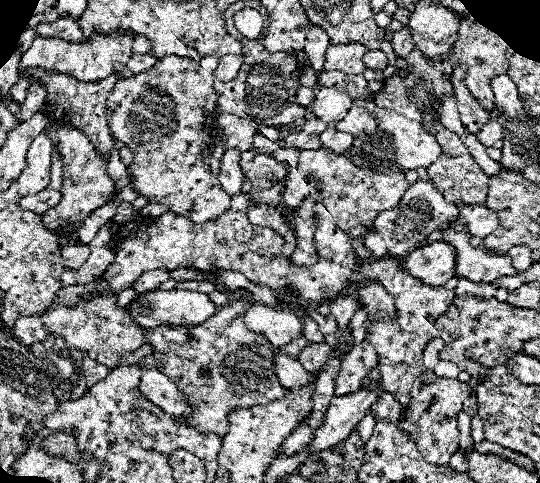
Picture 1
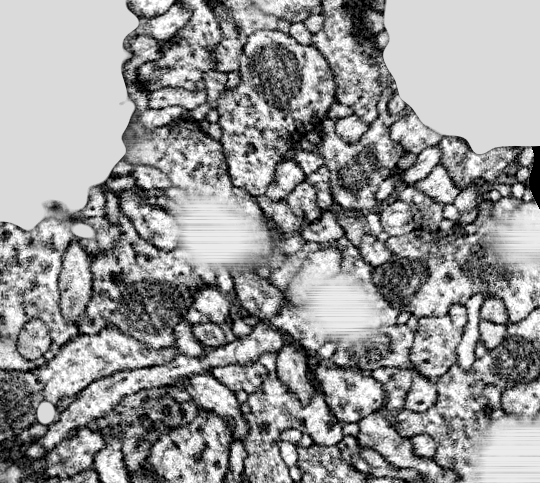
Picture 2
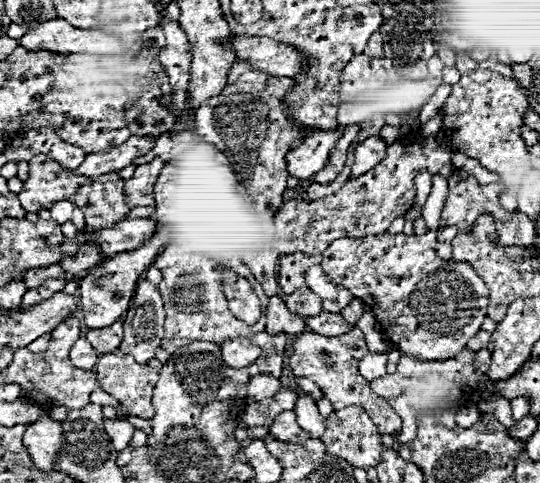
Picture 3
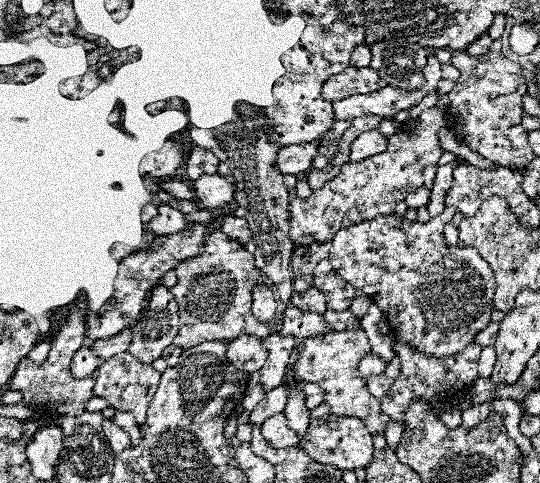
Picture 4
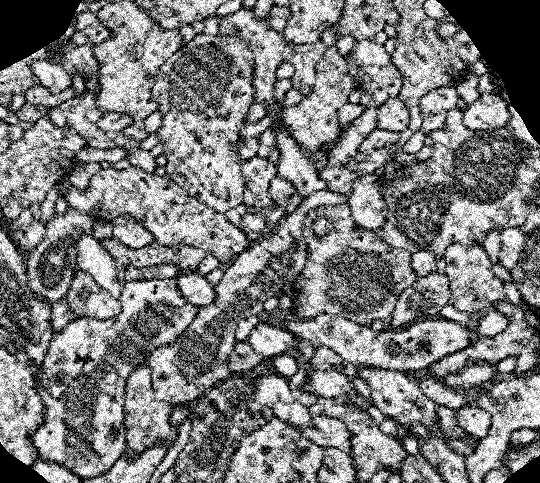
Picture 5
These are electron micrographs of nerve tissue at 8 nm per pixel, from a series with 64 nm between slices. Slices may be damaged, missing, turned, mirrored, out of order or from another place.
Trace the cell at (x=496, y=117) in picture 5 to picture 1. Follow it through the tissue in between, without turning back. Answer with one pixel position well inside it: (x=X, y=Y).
(x=401, y=41)

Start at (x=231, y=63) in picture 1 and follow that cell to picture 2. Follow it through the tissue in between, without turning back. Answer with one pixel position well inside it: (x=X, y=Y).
(x=351, y=128)

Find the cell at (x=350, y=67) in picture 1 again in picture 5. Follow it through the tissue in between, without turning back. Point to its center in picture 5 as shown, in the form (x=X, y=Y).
(x=393, y=114)

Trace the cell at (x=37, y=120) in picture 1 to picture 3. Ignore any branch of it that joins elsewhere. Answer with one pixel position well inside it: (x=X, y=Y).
(x=531, y=199)

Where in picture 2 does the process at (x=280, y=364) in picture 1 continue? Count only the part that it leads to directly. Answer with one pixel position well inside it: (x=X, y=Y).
(x=187, y=343)

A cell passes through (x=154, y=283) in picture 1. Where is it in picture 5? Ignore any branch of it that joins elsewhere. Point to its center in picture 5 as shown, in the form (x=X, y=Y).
(x=128, y=229)

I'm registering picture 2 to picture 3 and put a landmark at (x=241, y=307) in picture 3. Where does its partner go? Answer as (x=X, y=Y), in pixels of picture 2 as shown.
(x=331, y=261)

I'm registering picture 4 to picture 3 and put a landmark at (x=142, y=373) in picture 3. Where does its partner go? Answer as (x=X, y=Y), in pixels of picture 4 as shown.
(x=145, y=376)

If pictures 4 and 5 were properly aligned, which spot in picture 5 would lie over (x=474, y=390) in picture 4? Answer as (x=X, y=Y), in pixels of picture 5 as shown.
(x=250, y=1)

